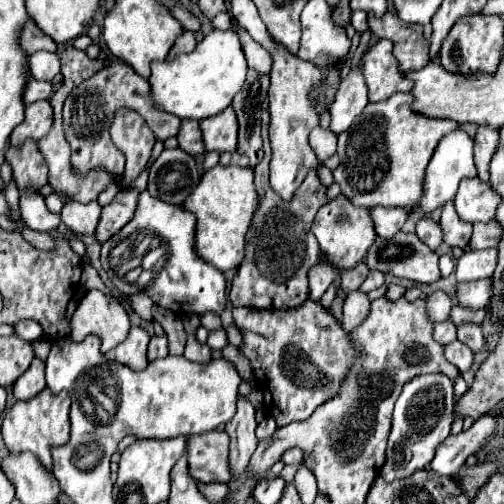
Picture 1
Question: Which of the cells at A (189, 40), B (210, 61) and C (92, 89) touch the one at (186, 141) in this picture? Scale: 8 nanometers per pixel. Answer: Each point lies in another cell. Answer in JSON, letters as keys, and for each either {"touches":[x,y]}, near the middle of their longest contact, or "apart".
{"A":"apart","B":{"touches":[190,118]},"C":{"touches":[179,127]}}

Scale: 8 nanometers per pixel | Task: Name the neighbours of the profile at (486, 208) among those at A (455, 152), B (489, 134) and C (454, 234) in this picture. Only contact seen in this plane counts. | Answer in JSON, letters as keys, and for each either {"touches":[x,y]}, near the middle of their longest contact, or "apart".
{"A":{"touches":[459,183]},"B":{"touches":[481,179]},"C":{"touches":[459,215]}}

